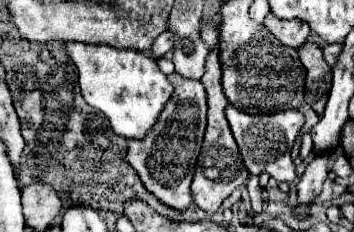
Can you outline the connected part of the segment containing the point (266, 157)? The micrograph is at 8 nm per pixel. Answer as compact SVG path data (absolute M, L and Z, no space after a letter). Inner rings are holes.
M227 106L225 114L227 114L229 126L233 130L233 136L239 144L243 164L247 166L247 170L251 174L269 172L279 182L293 182L297 178L297 170L295 170L293 160L291 160L291 146L295 142L297 132L301 130L301 126L305 122L305 118L299 110L277 112L277 114L271 114L271 116L267 116L267 114L251 116L251 114L237 110L235 106Z

